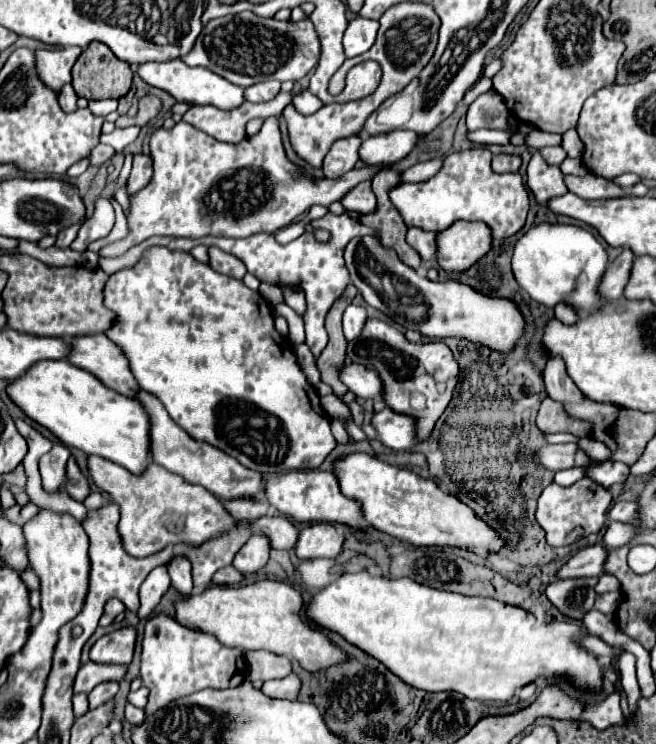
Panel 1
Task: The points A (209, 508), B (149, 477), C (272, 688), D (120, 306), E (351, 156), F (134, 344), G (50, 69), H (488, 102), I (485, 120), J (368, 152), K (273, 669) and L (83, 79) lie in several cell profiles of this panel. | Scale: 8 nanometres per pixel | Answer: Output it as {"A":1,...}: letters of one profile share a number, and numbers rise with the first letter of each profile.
{"A":1,"B":1,"C":2,"D":3,"E":4,"F":3,"G":5,"H":6,"I":6,"J":7,"K":8,"L":9}

